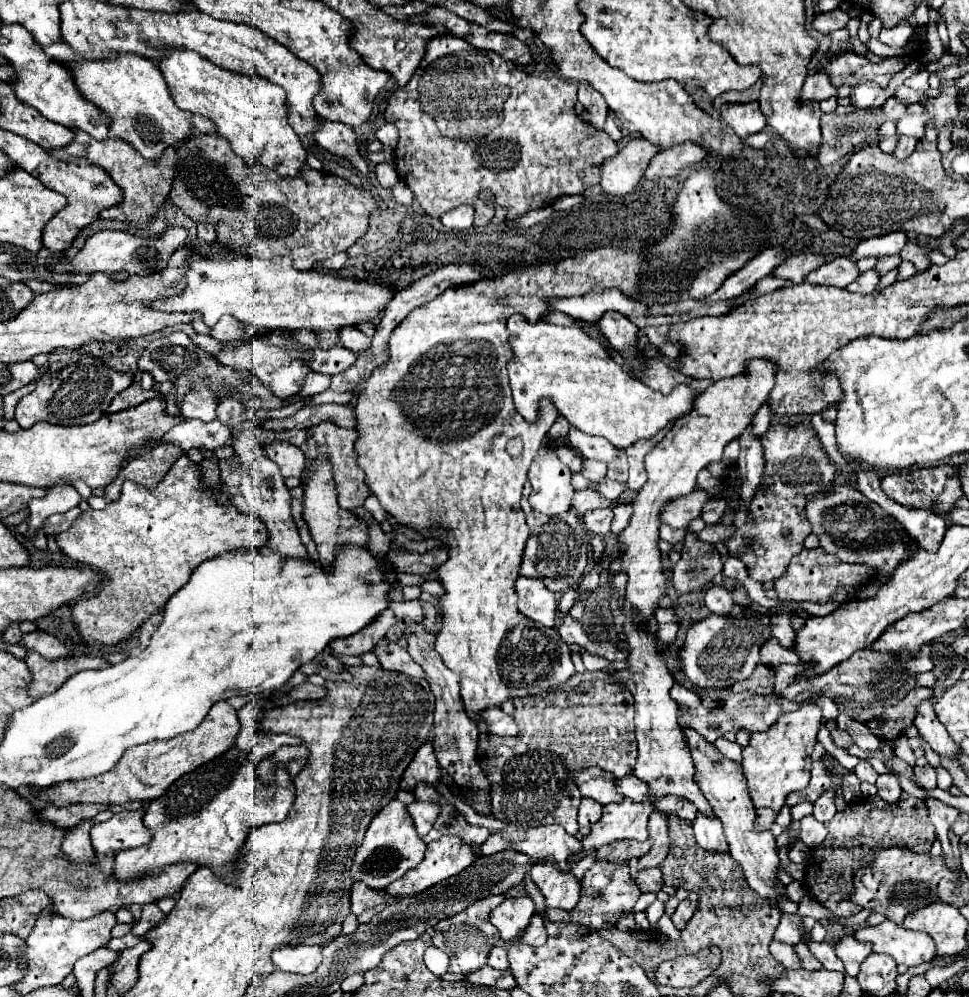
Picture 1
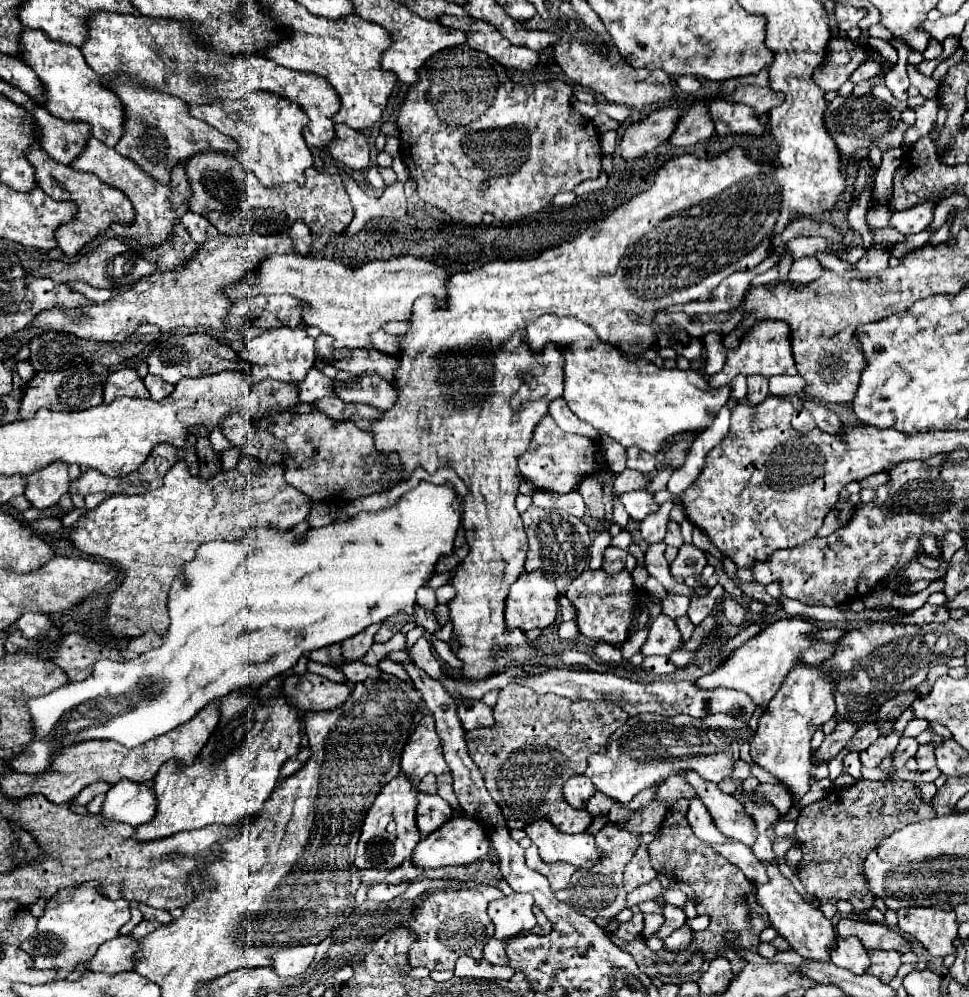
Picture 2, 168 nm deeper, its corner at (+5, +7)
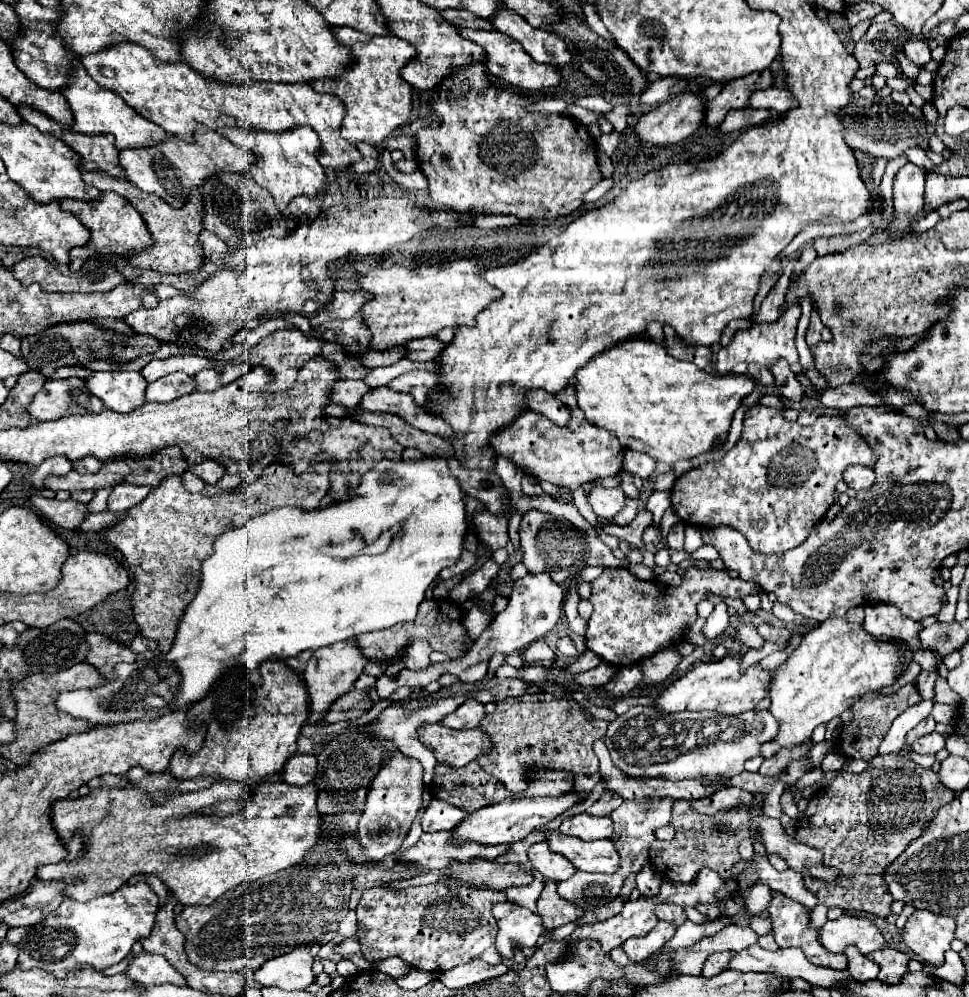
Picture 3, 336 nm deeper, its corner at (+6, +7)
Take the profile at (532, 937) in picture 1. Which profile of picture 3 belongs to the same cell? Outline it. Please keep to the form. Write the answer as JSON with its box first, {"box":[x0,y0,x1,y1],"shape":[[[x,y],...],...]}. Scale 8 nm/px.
{"box":[536,881,584,929],"shape":[[[546,881],[544,891],[536,905],[538,905],[540,917],[544,919],[546,929],[562,927],[562,925],[572,923],[584,915],[584,911],[580,911],[580,907],[576,907],[574,903],[566,903],[566,899],[562,899],[558,895],[556,883],[552,883],[552,881]]]}

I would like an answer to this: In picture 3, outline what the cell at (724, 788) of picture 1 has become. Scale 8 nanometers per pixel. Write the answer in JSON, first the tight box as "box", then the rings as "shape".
{"box":[768,893,846,971],"shape":[[[774,893],[768,905],[768,913],[772,919],[774,937],[780,949],[800,947],[808,957],[808,961],[814,965],[836,969],[836,971],[846,969],[844,955],[834,955],[818,943],[818,931],[808,927],[810,913],[806,907],[802,907],[792,899],[786,899],[780,893]]]}

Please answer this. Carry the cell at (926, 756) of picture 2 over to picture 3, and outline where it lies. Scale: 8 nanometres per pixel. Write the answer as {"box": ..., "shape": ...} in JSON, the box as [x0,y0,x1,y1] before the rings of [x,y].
{"box":[912,731,946,755],"shape":[[[932,731],[932,733],[924,735],[924,737],[920,737],[912,745],[912,749],[916,753],[920,753],[920,755],[936,755],[940,749],[944,749],[944,745],[946,745],[946,737],[940,735],[940,733],[936,733],[936,731]]]}

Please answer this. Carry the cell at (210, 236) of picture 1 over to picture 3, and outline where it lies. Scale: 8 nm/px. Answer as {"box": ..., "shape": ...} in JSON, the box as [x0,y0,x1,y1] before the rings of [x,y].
{"box":[200,229,230,265],"shape":[[[206,229],[200,233],[200,245],[204,247],[206,257],[216,265],[220,265],[220,259],[224,259],[224,255],[228,255],[230,251],[224,241],[220,241],[212,231],[206,231]]]}

